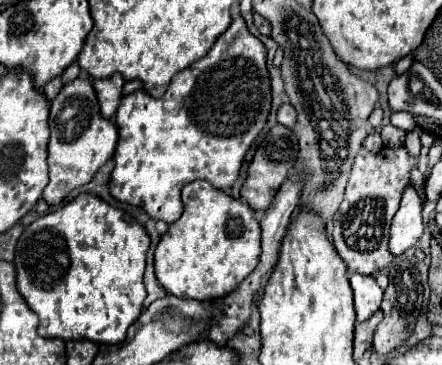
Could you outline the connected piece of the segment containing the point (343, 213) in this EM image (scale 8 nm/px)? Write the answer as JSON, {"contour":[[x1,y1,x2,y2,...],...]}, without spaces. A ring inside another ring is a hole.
{"contour":[[384,147,378,153,370,153,368,149,360,149,354,157,352,175,346,185,344,201,334,215,332,239,338,255,348,263,348,273,372,275,374,271,386,267,394,257,388,251,388,231,394,213,398,211,402,191,410,181,410,171,418,167,418,159,408,155,402,149]]}

